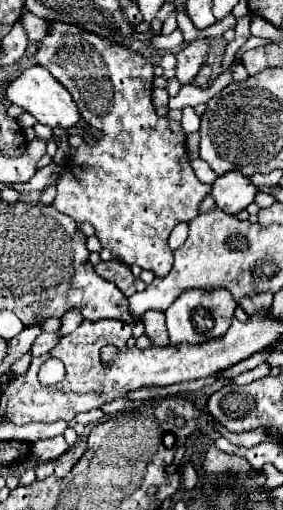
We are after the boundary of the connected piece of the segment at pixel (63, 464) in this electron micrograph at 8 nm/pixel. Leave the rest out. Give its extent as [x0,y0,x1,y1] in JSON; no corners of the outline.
[35,441,87,481]

